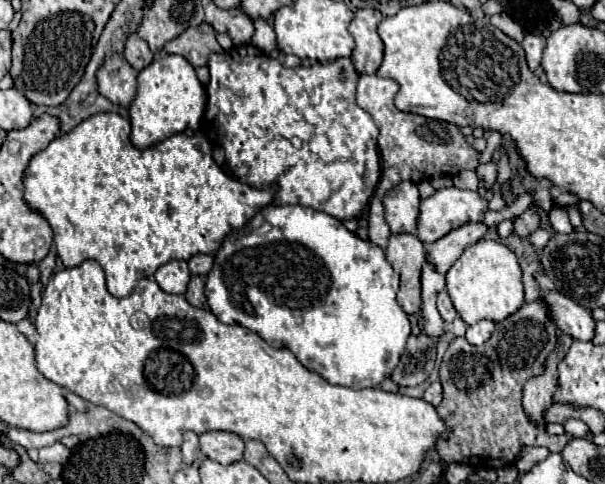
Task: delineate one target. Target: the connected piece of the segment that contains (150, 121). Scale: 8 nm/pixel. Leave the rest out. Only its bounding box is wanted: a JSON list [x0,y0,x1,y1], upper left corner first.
[129,55,205,149]

